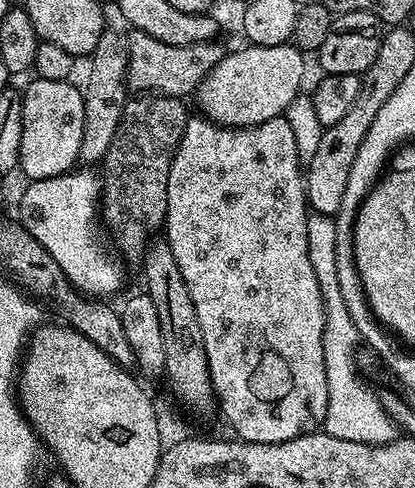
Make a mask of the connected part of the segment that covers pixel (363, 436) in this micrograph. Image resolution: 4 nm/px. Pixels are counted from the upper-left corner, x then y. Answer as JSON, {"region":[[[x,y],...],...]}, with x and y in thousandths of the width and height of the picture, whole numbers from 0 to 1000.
{"region":[[[747,436],[740,451],[740,525],[749,525],[749,549],[759,549],[759,570],[769,574],[783,639],[778,754],[788,754],[788,844],[781,887],[817,893],[817,902],[855,902],[896,914],[949,904],[961,889],[957,873],[942,852],[933,852],[923,828],[913,828],[908,805],[892,785],[865,764],[863,736],[851,736],[860,709],[865,717],[865,695],[855,656],[846,656],[846,639],[836,639],[836,621],[827,617],[807,549],[807,445]]]}

